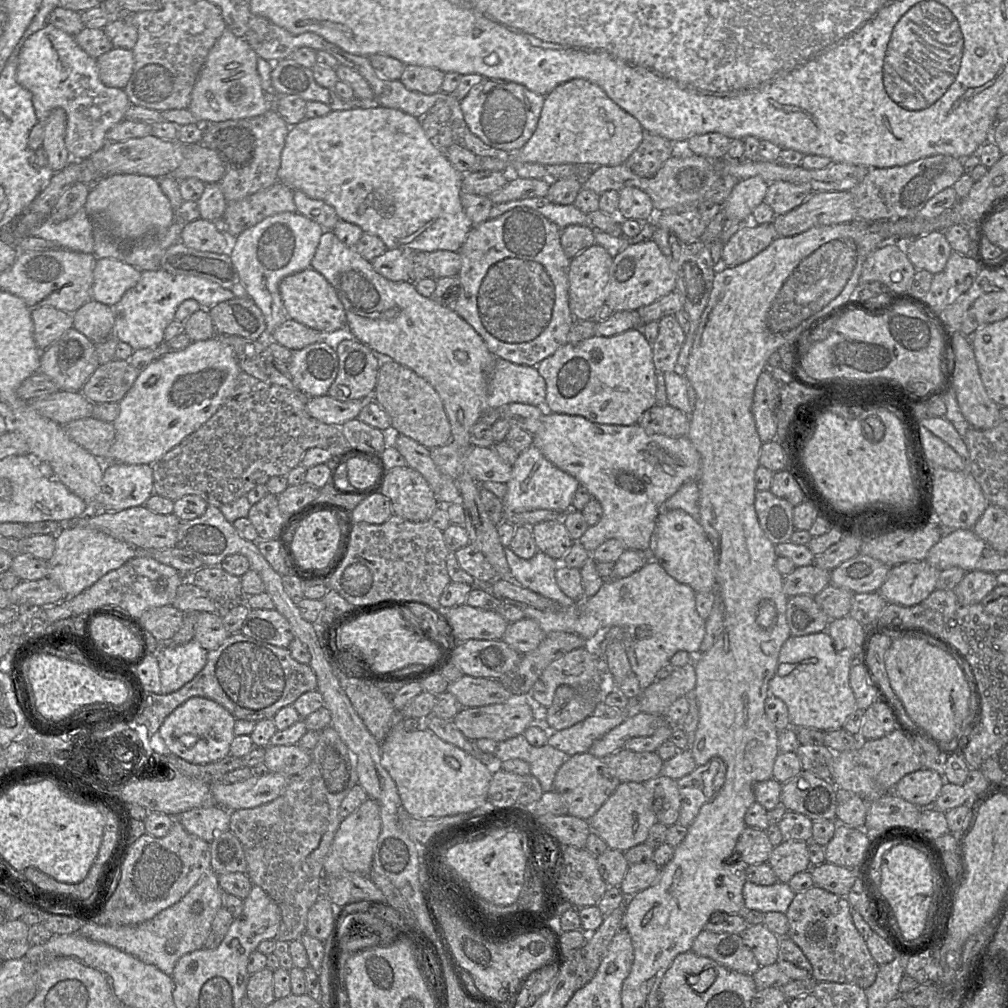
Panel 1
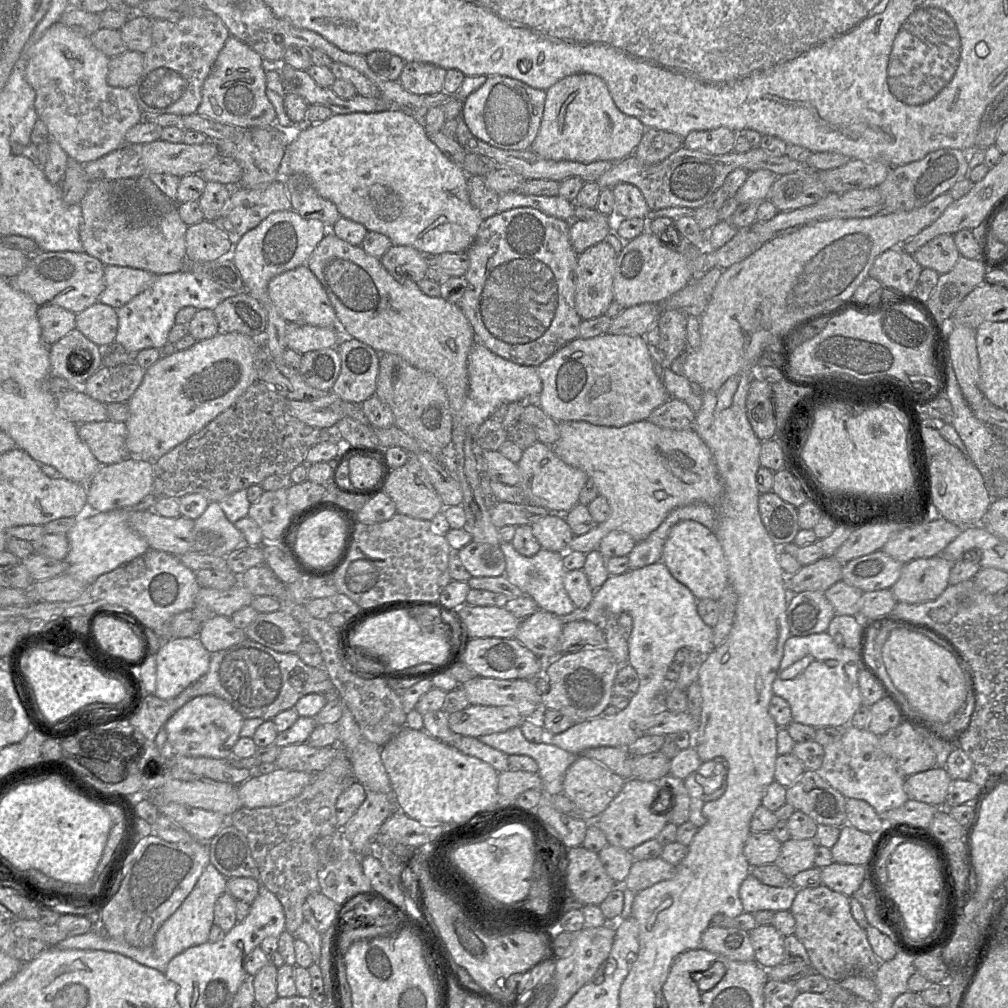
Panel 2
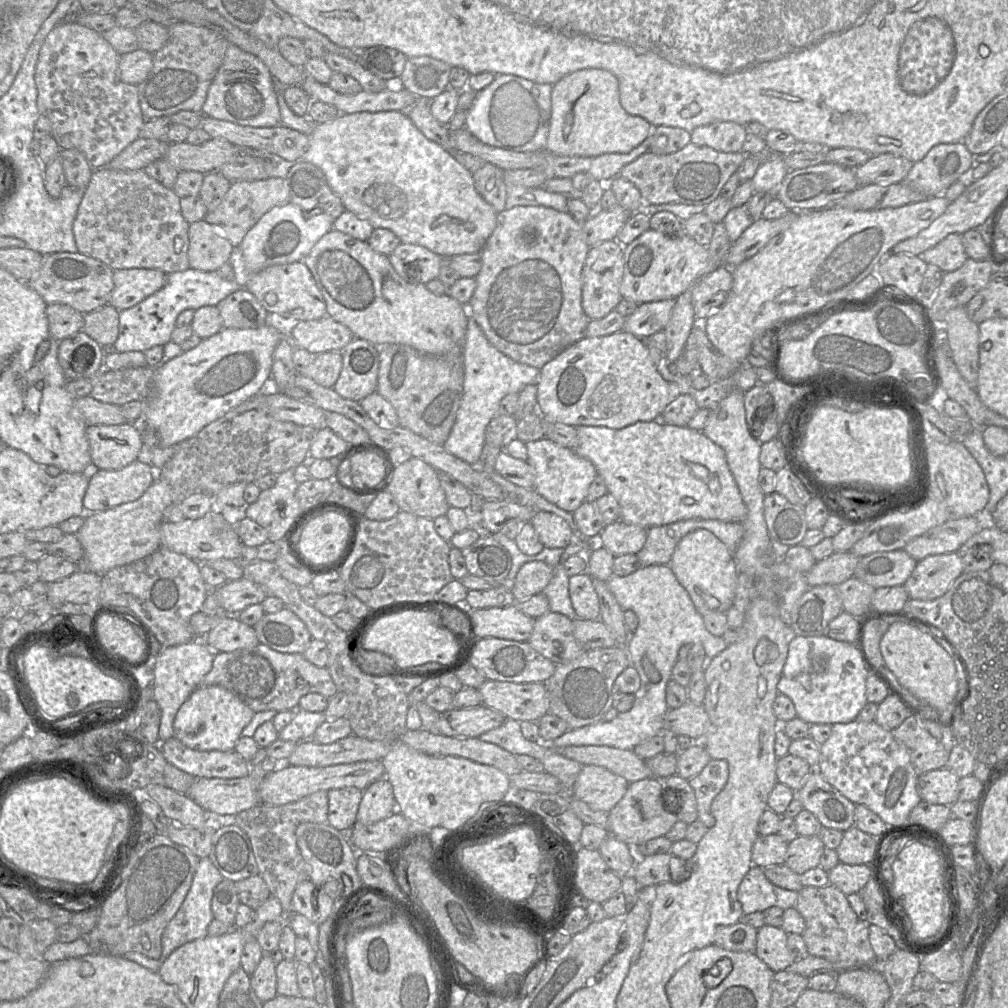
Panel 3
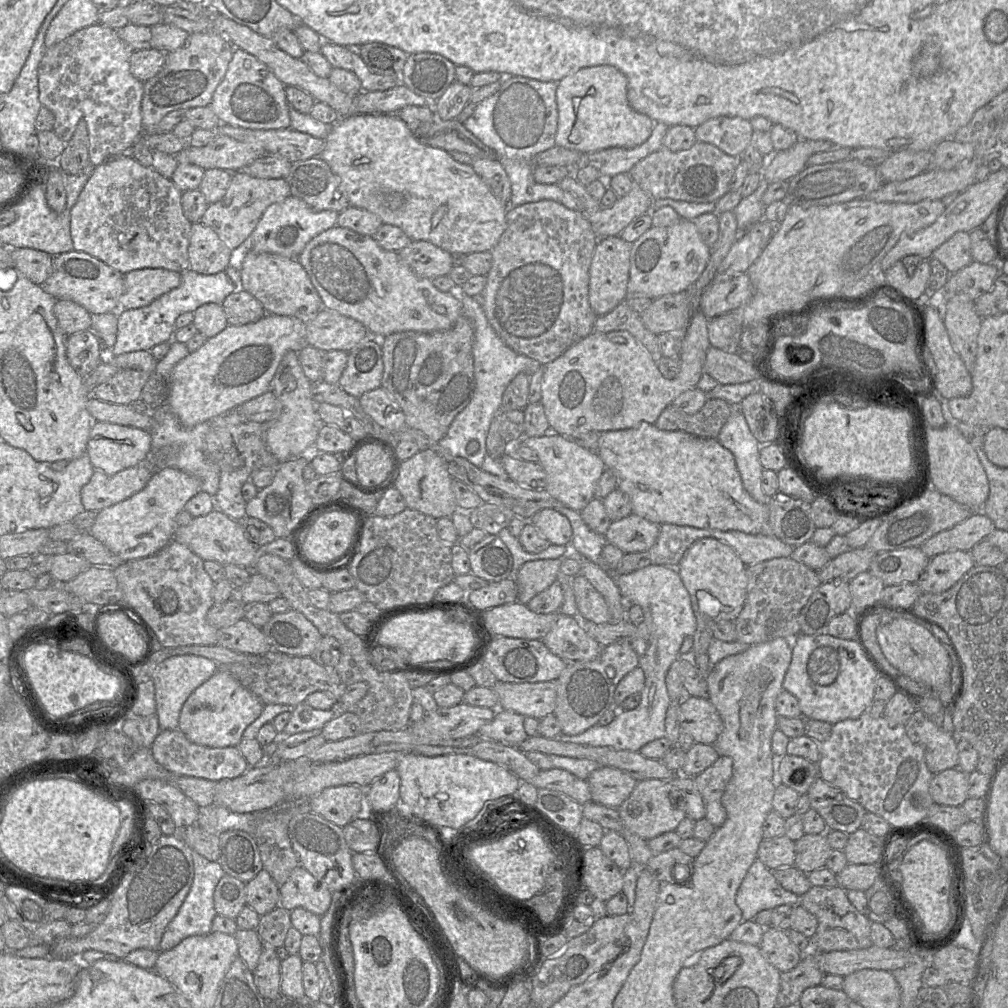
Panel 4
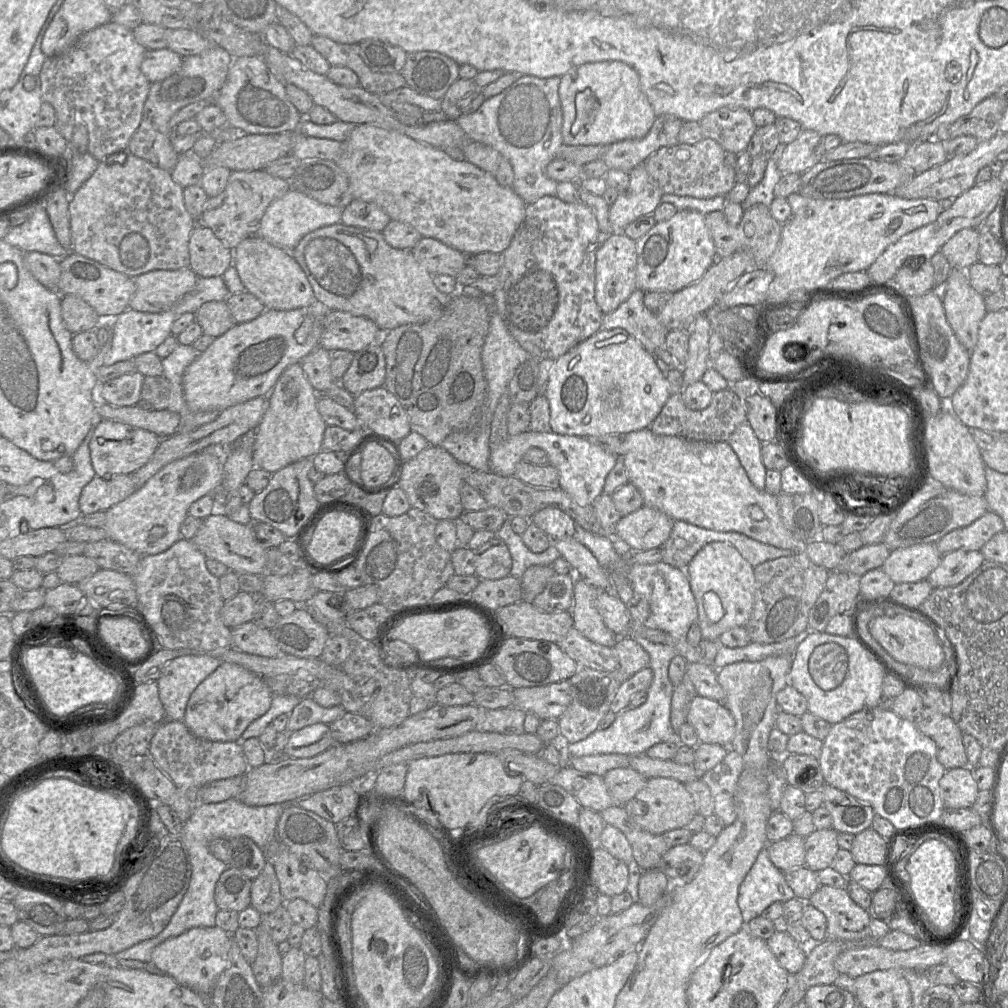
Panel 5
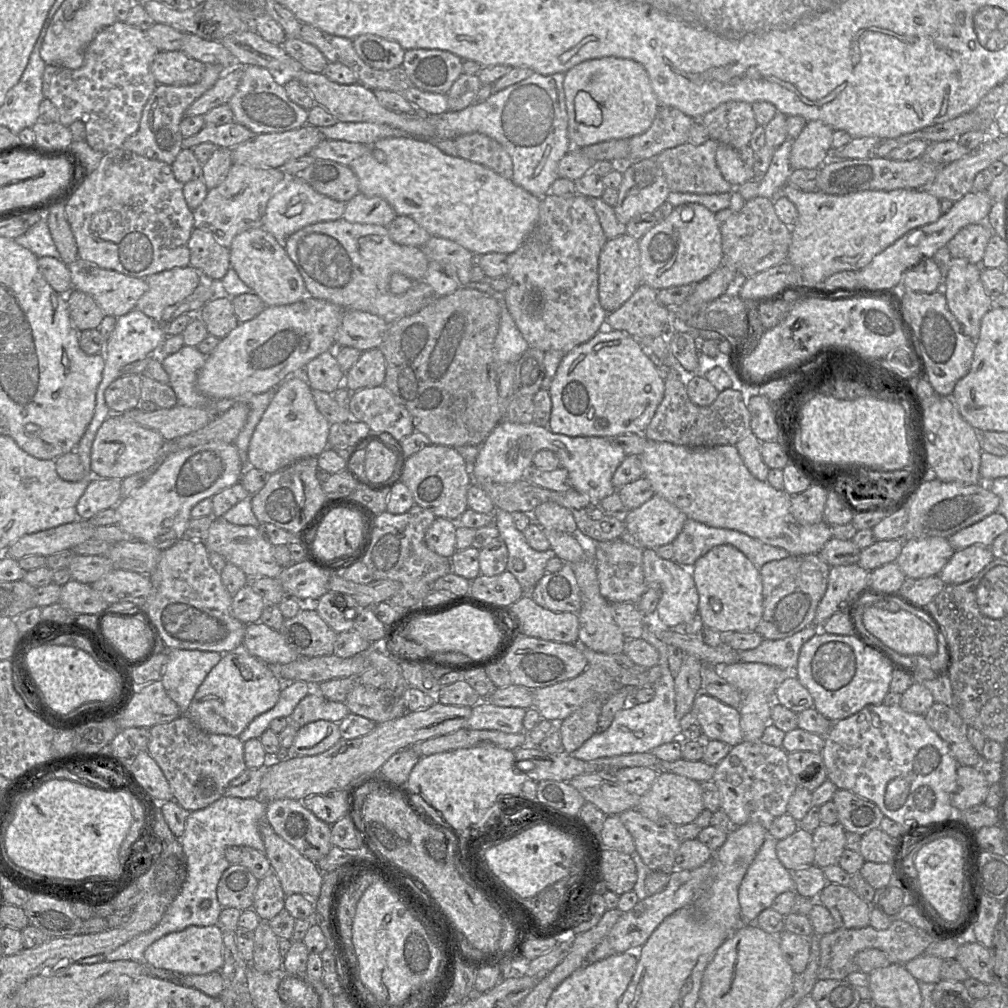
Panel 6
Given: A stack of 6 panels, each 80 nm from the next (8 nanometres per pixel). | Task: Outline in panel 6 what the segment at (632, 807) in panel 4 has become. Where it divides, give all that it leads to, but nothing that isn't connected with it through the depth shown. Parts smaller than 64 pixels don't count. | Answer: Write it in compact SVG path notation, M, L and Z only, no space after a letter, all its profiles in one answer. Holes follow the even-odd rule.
M660 772L651 788L640 797L636 809L659 825L692 823L705 809L700 783L678 774Z

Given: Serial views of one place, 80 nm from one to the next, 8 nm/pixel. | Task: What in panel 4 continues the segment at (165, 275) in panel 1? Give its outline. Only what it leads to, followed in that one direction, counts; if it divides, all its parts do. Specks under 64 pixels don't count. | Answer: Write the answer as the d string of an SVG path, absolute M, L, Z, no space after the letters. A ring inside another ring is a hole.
M191 269L181 272L181 283L178 287L161 295L150 305L138 309L119 309L118 332L116 342L111 349L111 355L118 356L134 351L150 351L153 347L163 342L170 342L168 353L157 362L155 372L162 375L167 381L174 366L190 352L185 343L173 340L175 332L175 320L185 312L194 312L198 307L206 303L222 304L225 298L236 290L233 282L221 271L216 274L204 275Z

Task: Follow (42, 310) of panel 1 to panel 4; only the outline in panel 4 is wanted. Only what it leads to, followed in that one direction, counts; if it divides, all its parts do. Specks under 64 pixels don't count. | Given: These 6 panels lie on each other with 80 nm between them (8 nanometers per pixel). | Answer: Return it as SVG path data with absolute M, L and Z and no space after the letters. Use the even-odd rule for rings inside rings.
M57 300L54 315L60 331L65 336L89 330L92 325L92 315L84 307L70 300Z

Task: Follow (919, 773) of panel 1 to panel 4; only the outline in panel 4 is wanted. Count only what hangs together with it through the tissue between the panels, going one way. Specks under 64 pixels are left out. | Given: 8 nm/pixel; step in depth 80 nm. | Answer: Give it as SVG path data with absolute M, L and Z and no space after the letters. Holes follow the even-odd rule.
M959 768L933 774L930 794L938 805L960 807L968 799L969 774Z

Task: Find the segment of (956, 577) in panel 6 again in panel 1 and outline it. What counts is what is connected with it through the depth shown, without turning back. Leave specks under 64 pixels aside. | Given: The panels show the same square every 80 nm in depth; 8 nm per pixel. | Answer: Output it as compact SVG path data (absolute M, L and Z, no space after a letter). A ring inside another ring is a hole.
M924 560L895 565L890 567L877 592L887 604L911 607L925 600L936 590L940 572Z

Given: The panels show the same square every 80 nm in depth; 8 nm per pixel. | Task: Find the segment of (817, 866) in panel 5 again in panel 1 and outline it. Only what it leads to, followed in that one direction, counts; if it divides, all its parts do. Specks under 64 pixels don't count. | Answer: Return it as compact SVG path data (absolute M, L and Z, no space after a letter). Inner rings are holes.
M783 841L773 848L767 863L779 882L788 883L795 874L809 871L812 867L808 855L808 842Z

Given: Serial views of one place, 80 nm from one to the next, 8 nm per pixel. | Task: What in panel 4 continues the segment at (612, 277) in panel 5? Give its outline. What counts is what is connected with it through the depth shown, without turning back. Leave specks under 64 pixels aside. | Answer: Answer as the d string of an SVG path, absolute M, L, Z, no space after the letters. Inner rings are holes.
M619 235L599 239L589 268L589 303L597 317L603 316L628 297L630 252L632 244Z

